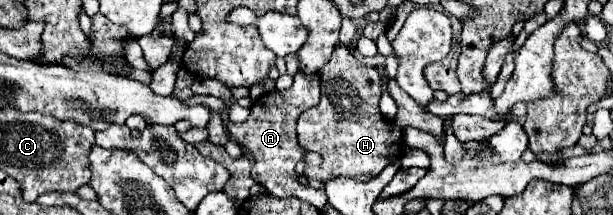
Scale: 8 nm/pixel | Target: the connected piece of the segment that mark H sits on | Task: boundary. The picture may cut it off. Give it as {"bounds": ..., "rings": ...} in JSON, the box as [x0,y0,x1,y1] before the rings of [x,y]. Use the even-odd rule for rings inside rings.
{"bounds":[297,46,403,182],"rings":[[[339,46],[319,72],[319,78],[321,102],[317,108],[303,112],[297,122],[299,146],[323,156],[323,166],[319,172],[323,182],[331,176],[345,176],[359,182],[379,176],[377,170],[381,170],[385,162],[393,162],[393,156],[399,158],[403,146],[403,130],[379,112],[379,98],[383,94],[379,72],[371,66],[359,64],[351,52]]]}

